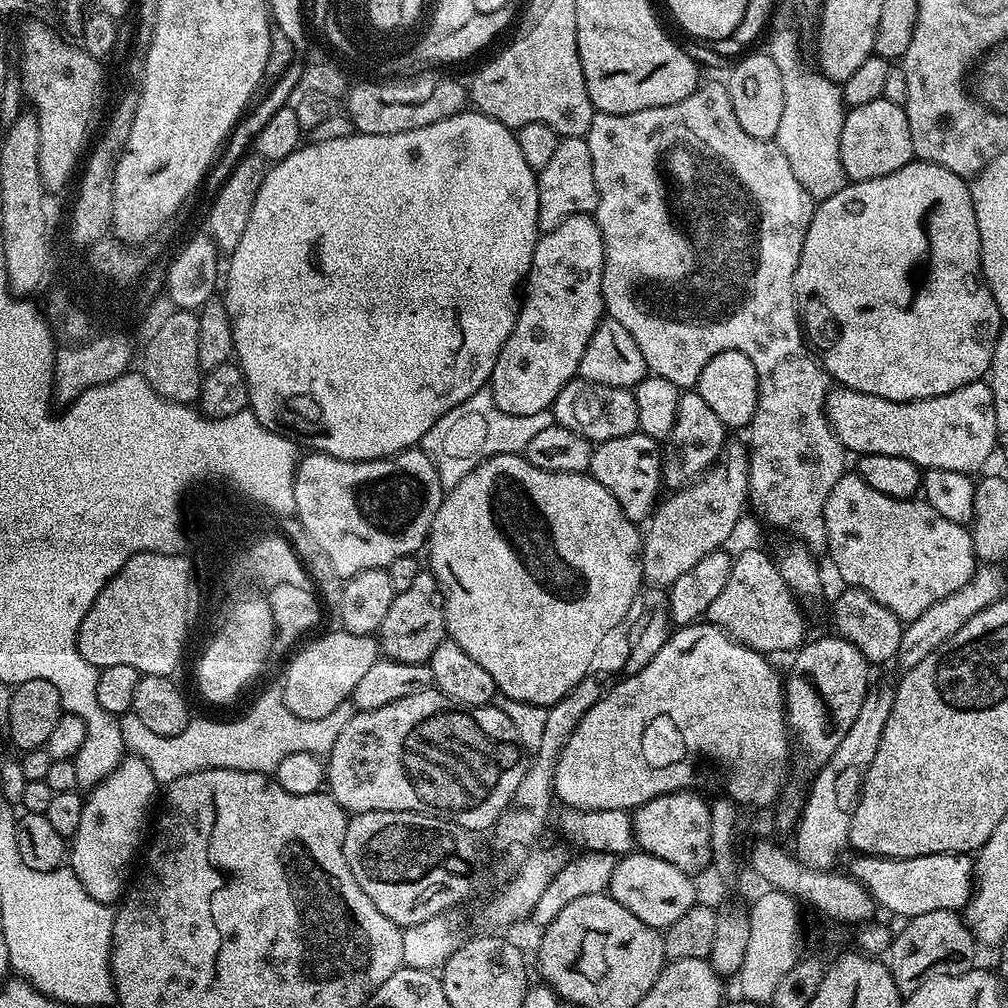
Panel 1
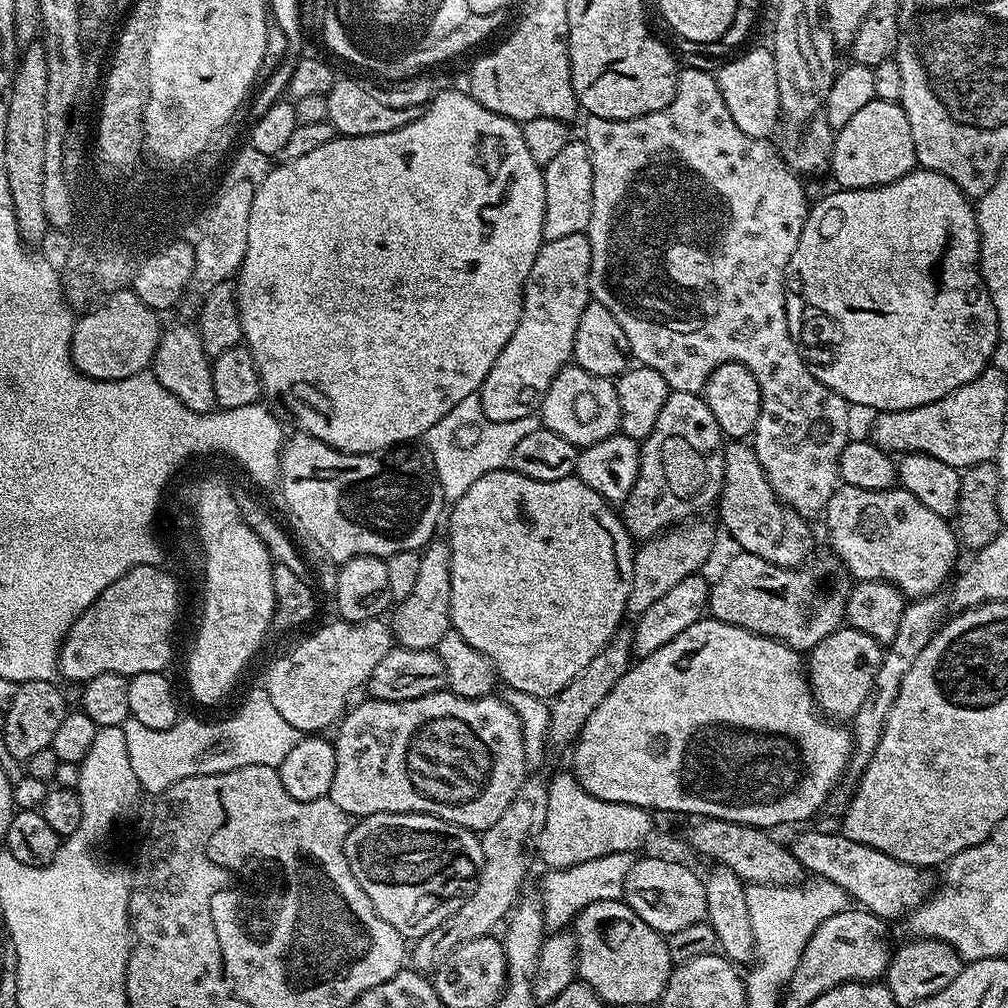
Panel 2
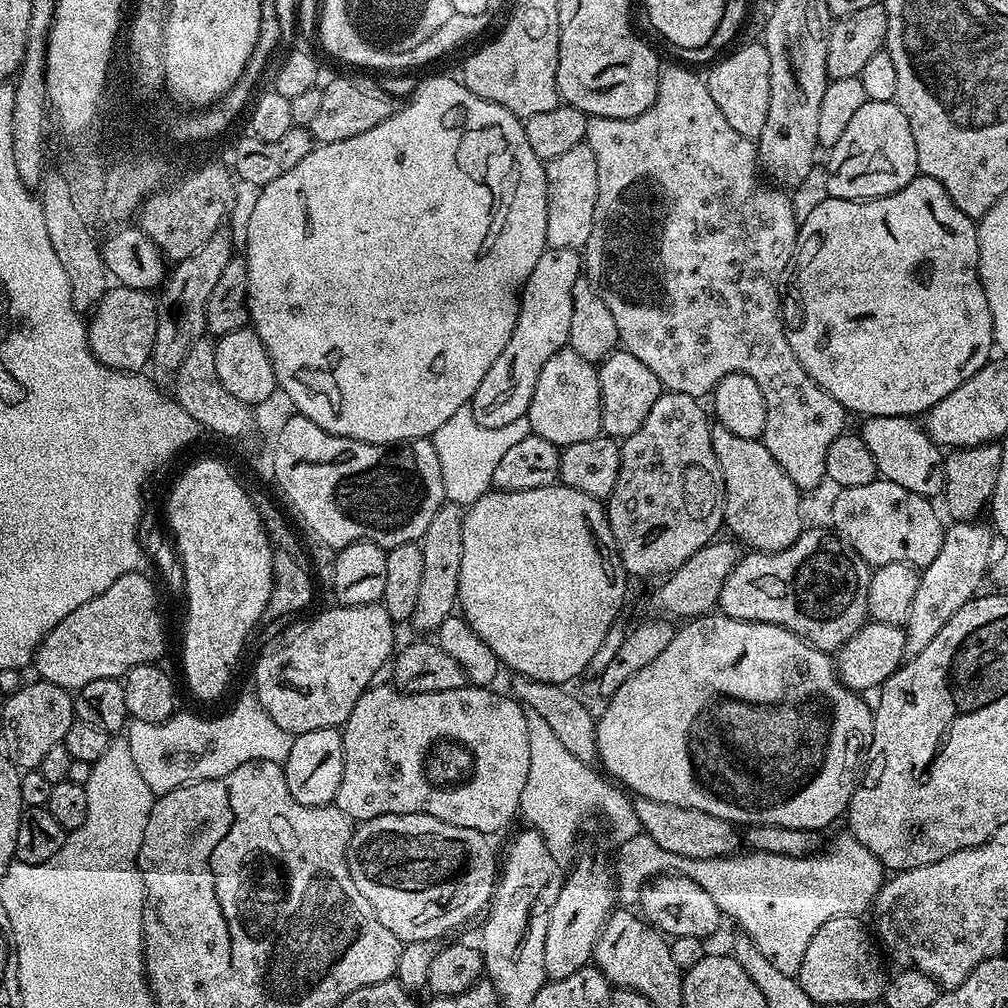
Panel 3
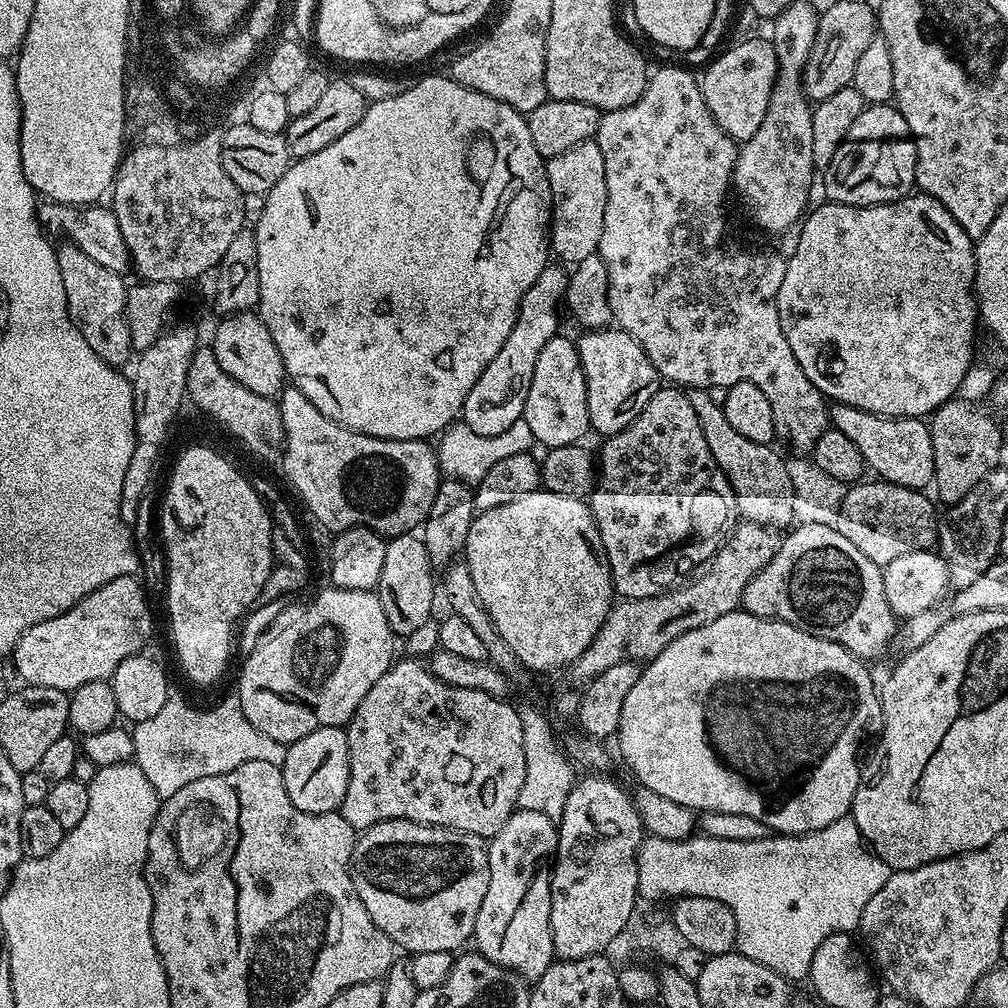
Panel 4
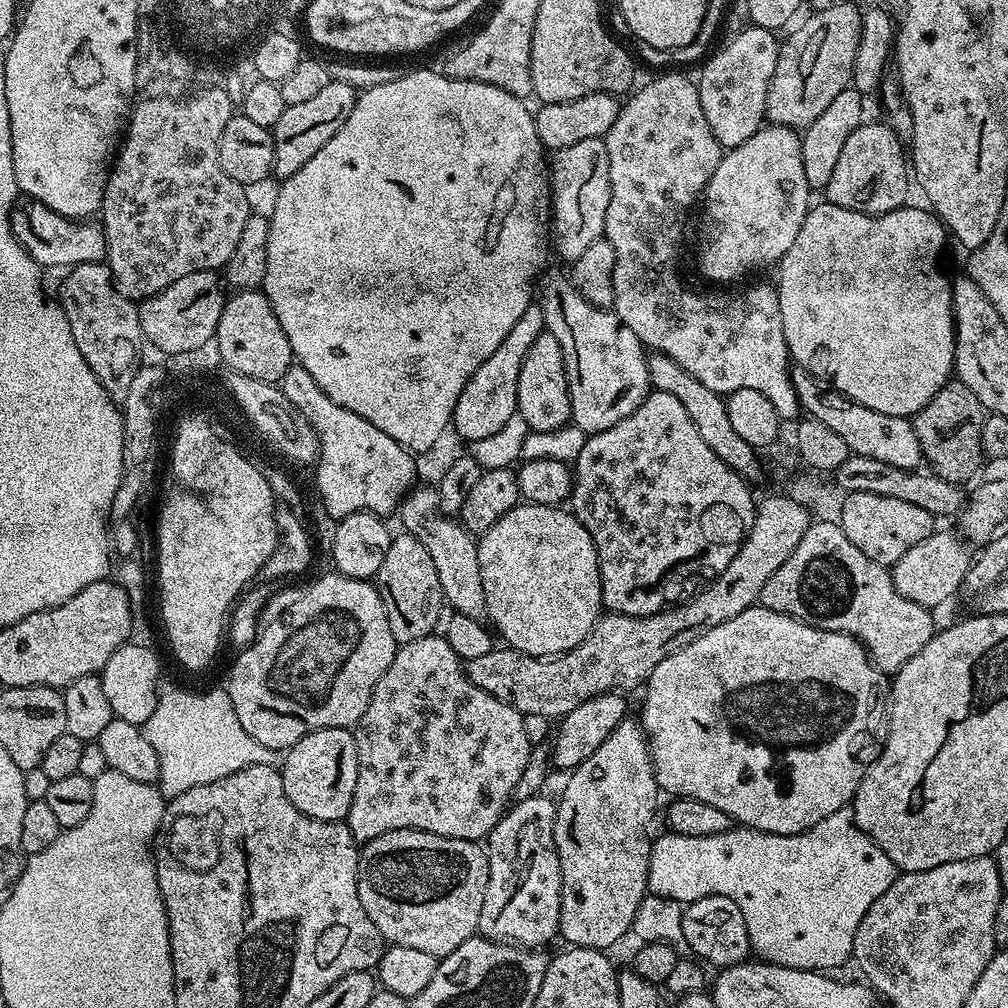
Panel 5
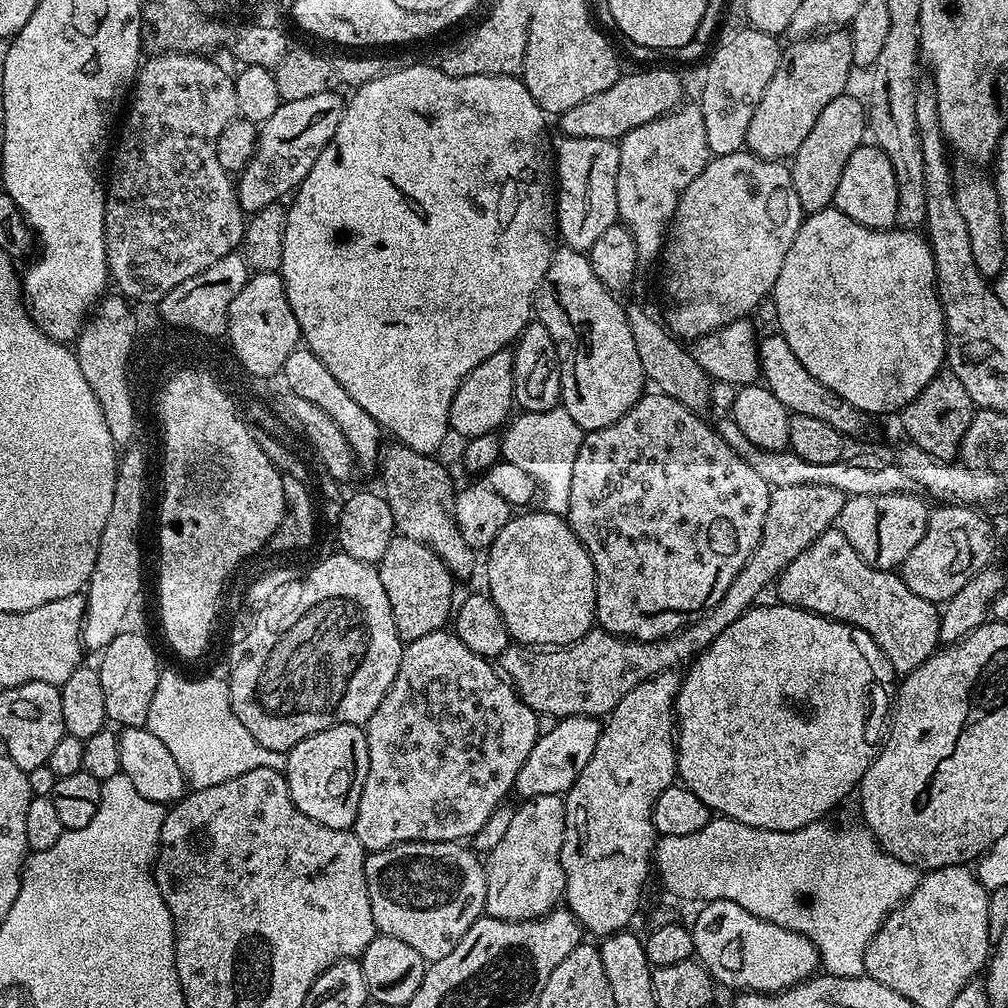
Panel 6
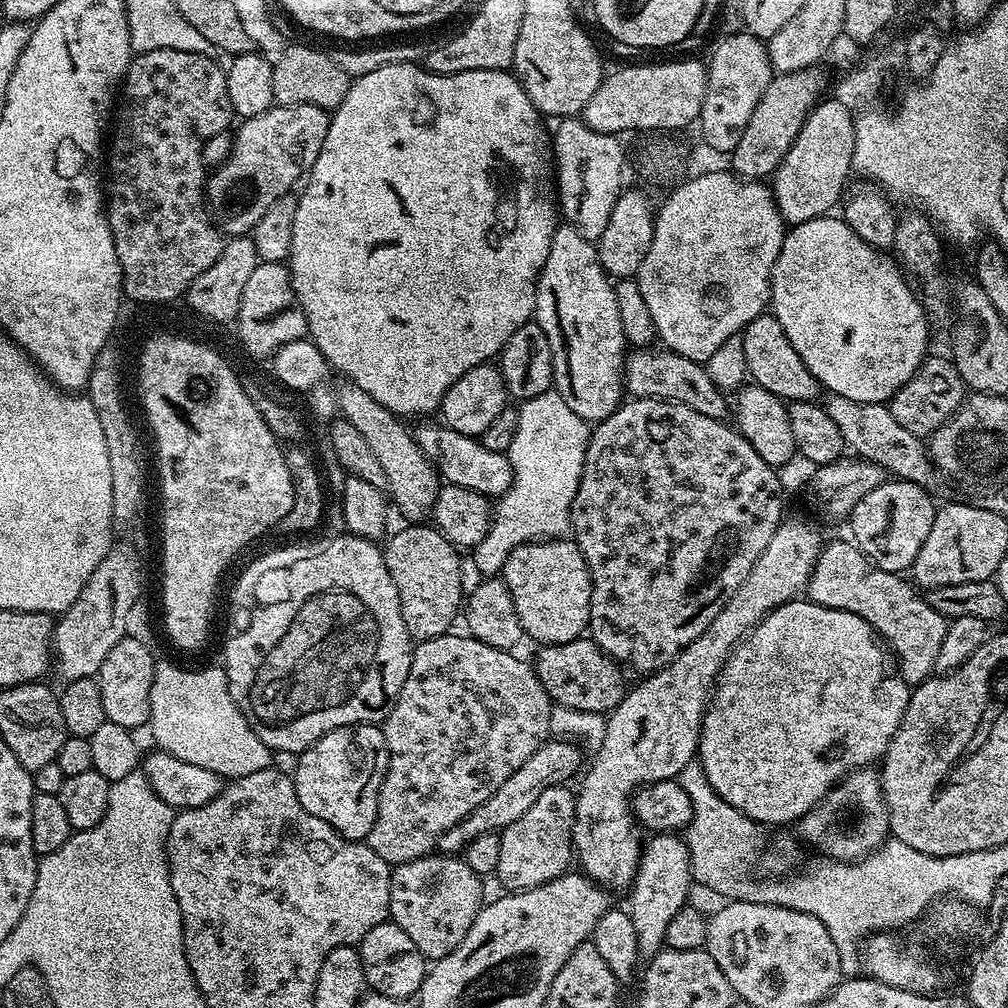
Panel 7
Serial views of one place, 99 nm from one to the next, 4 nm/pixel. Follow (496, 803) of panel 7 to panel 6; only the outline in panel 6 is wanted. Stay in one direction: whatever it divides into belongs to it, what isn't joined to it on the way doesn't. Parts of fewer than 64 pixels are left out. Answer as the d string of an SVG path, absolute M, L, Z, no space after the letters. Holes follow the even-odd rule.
M565 716L557 719L554 730L537 735L526 762L522 762L522 770L518 770L515 791L521 792L524 798L567 794L578 774L582 774L582 766L590 762L590 754L594 754L598 746L601 727L601 721L595 716Z

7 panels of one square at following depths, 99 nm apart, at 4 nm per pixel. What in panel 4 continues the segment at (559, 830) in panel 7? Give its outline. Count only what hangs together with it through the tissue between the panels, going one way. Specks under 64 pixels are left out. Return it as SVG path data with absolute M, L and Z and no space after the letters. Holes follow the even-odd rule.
M519 809L488 844L490 886L474 922L475 951L498 966L535 982L554 963L550 930L552 866L556 858L557 821L535 810Z

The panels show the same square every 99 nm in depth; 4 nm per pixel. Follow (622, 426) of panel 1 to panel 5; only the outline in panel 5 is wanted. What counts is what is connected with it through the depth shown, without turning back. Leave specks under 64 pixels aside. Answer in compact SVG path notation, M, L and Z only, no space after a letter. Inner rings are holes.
M546 330L534 338L534 346L530 346L522 362L522 374L518 374L516 411L533 432L558 430L571 421L568 375L562 358L562 346L558 346L558 338Z

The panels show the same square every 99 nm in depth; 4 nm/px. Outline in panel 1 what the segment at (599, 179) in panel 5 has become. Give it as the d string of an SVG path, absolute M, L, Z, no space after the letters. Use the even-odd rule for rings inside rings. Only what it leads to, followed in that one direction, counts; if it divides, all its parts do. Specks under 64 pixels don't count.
M566 136L558 142L558 150L537 175L538 226L541 233L554 230L571 216L595 213L598 206L598 186L594 186L594 162L590 162L590 146L582 136Z

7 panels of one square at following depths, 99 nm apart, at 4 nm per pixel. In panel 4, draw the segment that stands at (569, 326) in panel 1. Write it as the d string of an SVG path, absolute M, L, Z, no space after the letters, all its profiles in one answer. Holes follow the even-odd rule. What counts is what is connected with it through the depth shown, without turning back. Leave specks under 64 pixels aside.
M549 266L538 274L534 286L526 290L516 315L514 330L510 330L510 338L502 342L502 350L498 350L494 362L482 370L482 378L478 378L478 382L474 382L474 390L466 394L462 422L470 426L474 434L502 434L502 430L510 430L514 422L522 419L526 394L530 394L530 378L534 378L534 362L538 362L542 346L546 346L546 342L561 331L560 308L562 312L567 289L568 272L560 266Z

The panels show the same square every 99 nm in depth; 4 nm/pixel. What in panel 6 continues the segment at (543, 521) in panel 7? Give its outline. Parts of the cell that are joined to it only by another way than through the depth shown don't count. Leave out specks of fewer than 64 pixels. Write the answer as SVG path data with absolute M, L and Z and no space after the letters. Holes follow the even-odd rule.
M563 406L545 412L521 411L519 415L507 425L503 433L503 459L509 460L514 466L522 466L526 474L535 478L537 485L542 489L542 500L544 496L545 502L548 503L545 504L547 511L567 513L570 502L570 478L574 474L574 458L582 446L585 431L578 426L578 422L574 422L574 418L570 418L570 414Z

